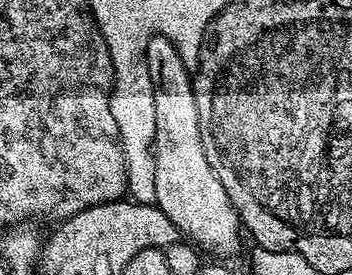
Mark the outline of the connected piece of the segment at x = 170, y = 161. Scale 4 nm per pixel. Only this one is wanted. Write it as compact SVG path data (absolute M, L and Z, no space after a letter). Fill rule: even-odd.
M161 34L152 35L146 44L144 59L154 88L156 143L152 151L155 205L166 212L181 235L201 251L209 250L212 256L232 254L240 246L242 223L226 196L226 188L222 188L222 180L214 176L214 168L210 168L202 149L192 74L182 64L175 41Z

